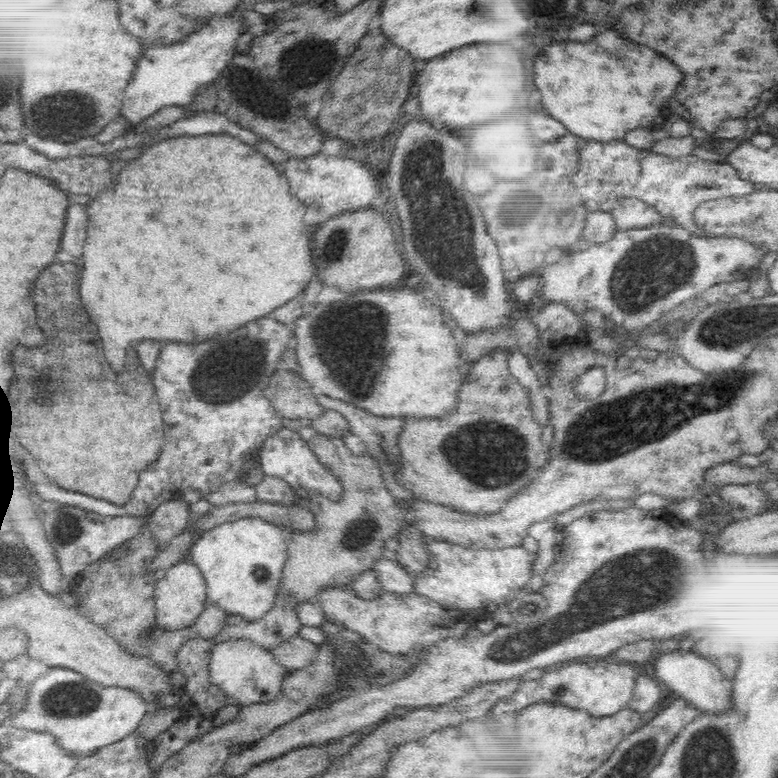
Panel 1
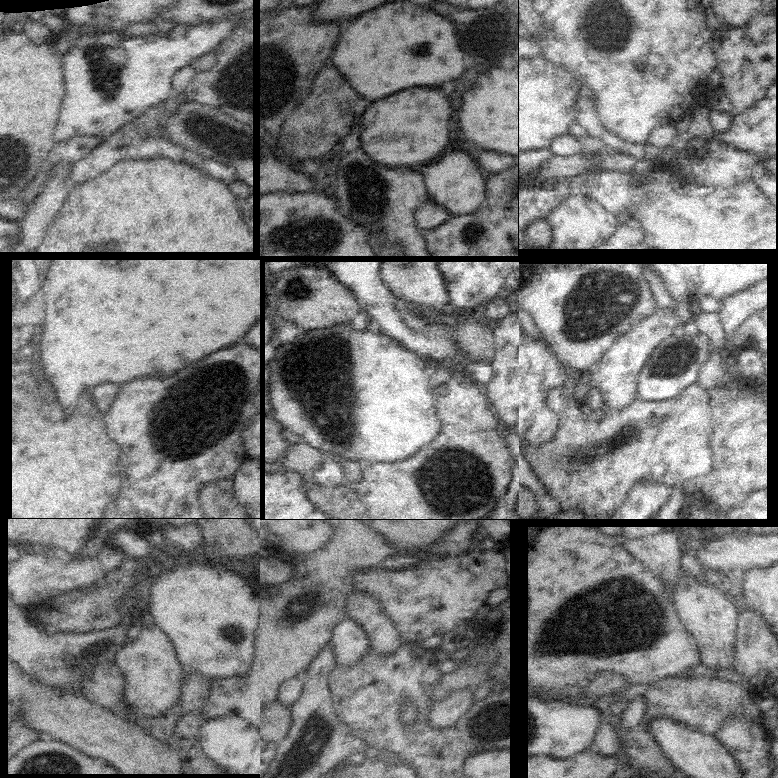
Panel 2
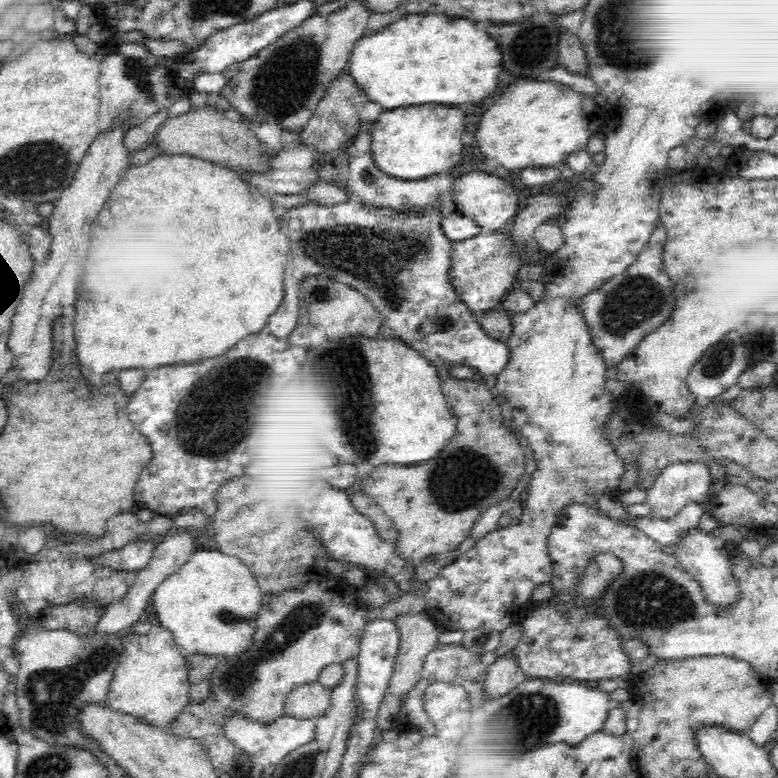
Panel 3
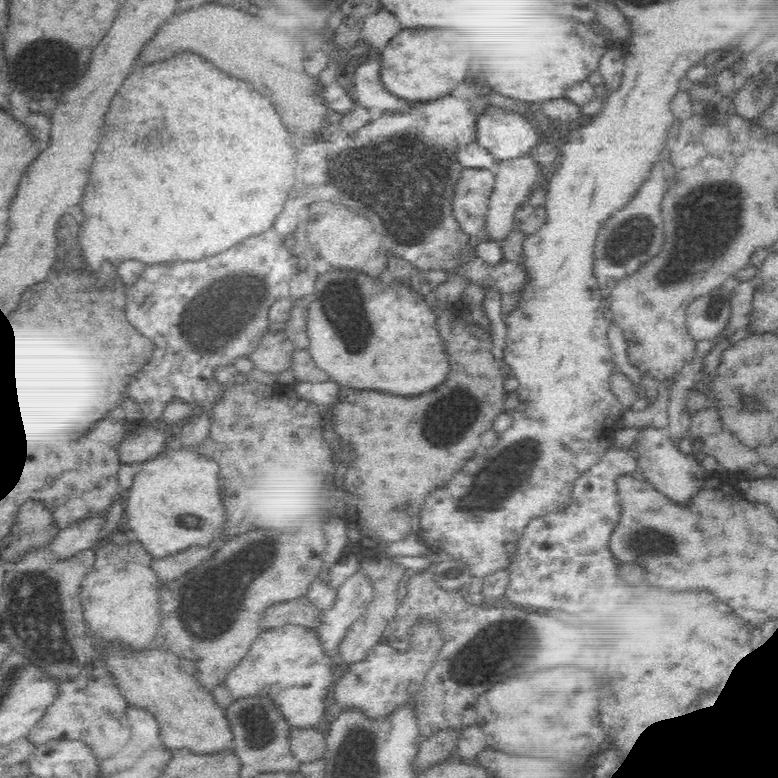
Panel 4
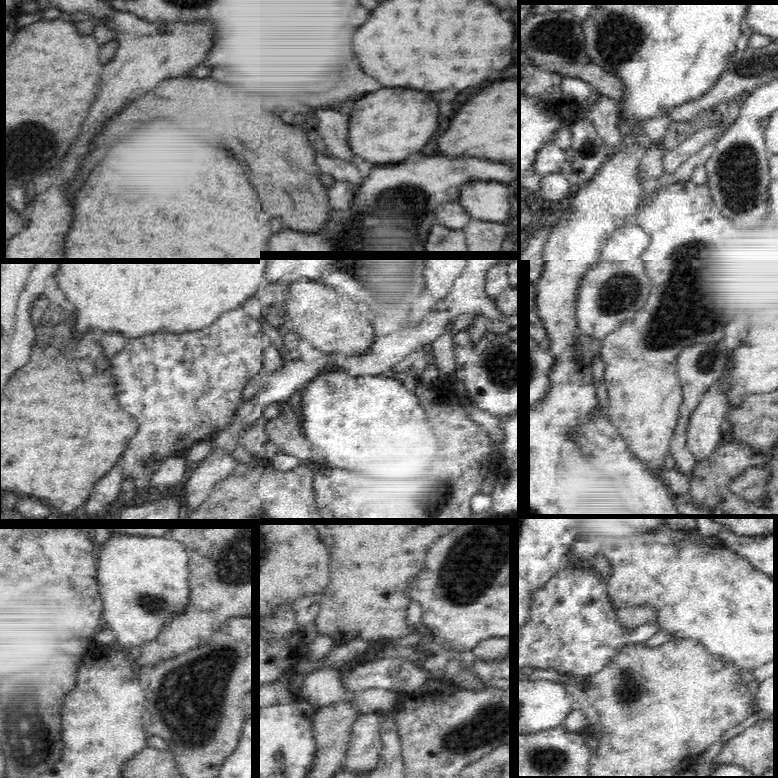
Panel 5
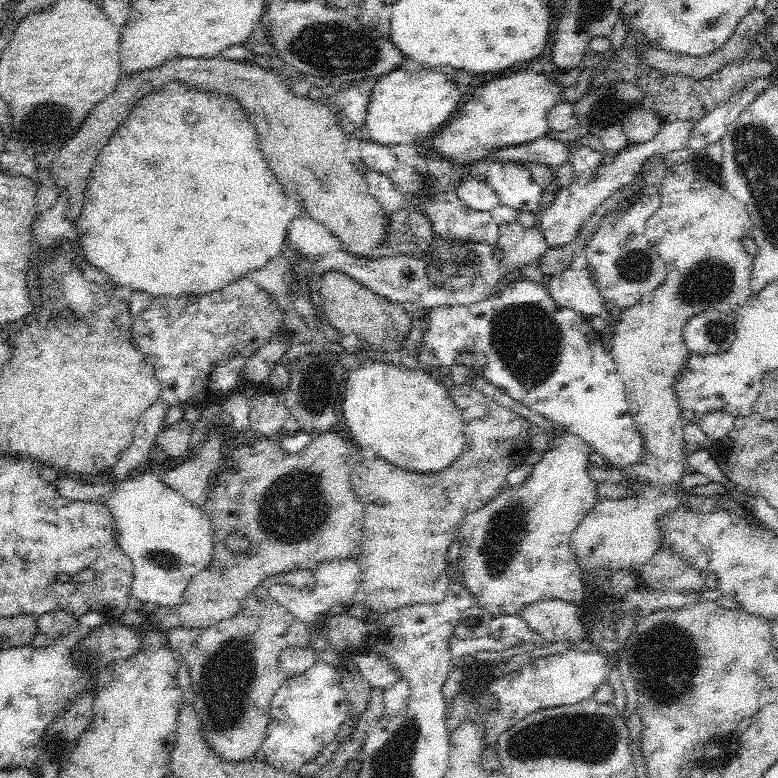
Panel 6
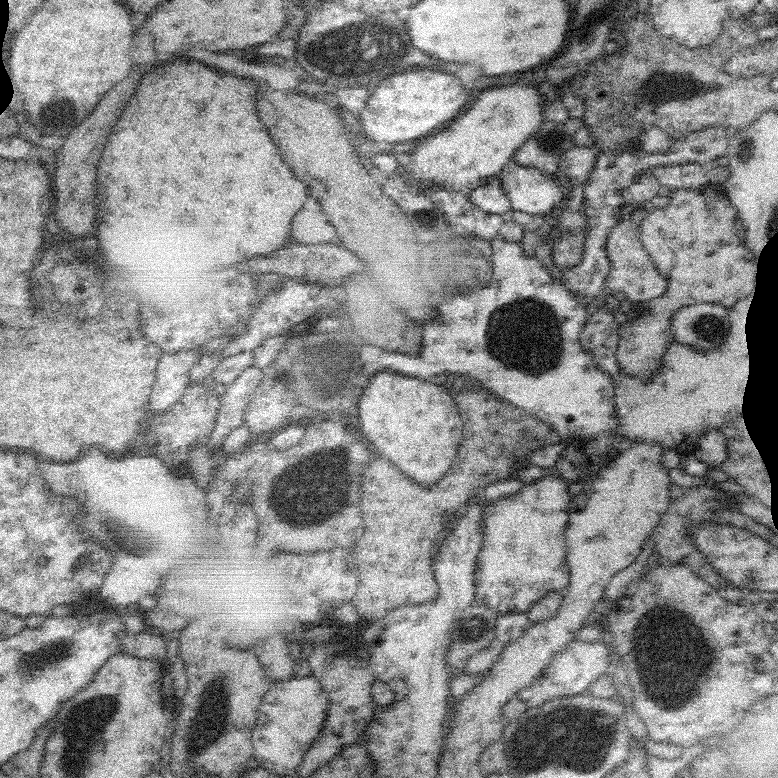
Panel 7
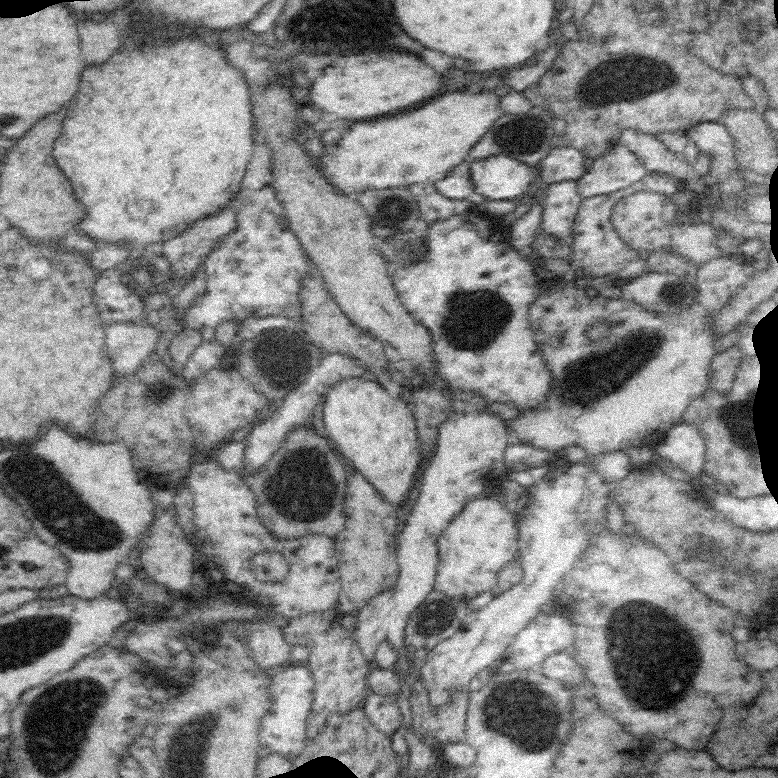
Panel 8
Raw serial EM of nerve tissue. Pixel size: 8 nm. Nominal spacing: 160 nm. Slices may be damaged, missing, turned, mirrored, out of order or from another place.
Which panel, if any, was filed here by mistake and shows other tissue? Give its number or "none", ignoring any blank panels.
none

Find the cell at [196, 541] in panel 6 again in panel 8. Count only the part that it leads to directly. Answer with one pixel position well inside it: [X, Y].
[82, 499]

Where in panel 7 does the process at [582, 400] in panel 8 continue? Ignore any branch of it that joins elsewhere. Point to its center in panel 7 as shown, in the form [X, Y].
[691, 392]

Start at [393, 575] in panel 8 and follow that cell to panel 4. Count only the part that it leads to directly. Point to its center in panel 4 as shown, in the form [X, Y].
[402, 449]

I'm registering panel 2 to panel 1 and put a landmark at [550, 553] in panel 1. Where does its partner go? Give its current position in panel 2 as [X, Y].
[497, 574]

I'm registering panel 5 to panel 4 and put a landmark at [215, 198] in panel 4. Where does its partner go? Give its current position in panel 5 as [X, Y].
[195, 281]

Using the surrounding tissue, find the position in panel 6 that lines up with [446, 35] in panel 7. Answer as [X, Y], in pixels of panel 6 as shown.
[437, 30]

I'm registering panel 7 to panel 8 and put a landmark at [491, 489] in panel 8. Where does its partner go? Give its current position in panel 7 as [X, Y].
[533, 492]

